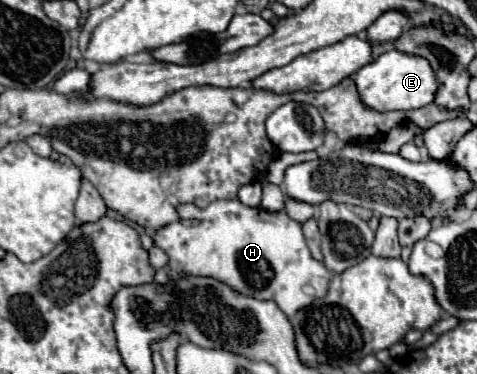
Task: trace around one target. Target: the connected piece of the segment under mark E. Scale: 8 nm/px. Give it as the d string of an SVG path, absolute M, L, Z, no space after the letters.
M390 50L378 56L372 64L362 66L354 76L354 84L362 104L376 112L424 108L434 100L434 94L438 90L430 64L418 56L410 56L398 50Z

